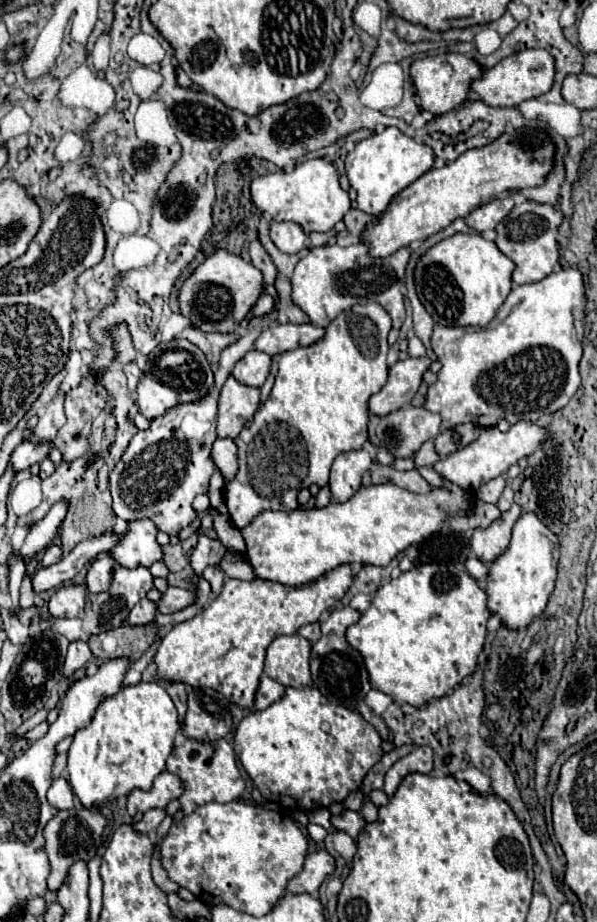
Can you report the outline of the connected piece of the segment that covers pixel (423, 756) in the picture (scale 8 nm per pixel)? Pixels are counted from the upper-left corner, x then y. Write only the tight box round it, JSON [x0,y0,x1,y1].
[383,747,433,797]

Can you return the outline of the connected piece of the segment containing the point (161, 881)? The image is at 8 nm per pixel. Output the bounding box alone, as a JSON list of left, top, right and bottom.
[151,851,179,893]

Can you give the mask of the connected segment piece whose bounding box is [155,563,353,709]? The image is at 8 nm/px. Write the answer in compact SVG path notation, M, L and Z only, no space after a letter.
M343 563L325 575L321 575L317 581L311 581L303 587L283 587L283 584L254 579L253 581L239 581L229 579L223 585L221 595L201 611L201 615L195 615L193 619L187 619L183 623L173 625L173 629L163 635L161 645L157 649L155 661L157 661L157 679L155 681L181 681L189 683L191 687L211 687L219 689L231 703L237 703L243 709L249 709L253 705L255 689L259 687L259 677L263 673L263 653L267 651L267 645L277 635L293 635L301 625L319 621L319 613L331 609L353 585L353 573L351 565Z

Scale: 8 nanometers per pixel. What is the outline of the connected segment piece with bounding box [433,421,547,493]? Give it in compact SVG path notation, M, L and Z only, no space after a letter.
M519 421L519 423L511 425L511 429L507 433L501 433L497 427L487 427L487 429L483 429L483 433L479 435L477 441L473 441L471 445L459 449L459 451L453 451L447 457L439 459L433 465L433 469L443 479L451 481L453 485L461 487L463 491L473 493L481 487L481 483L495 479L497 475L505 473L511 465L515 465L521 457L531 455L539 445L543 445L545 437L547 437L547 431L531 421Z

